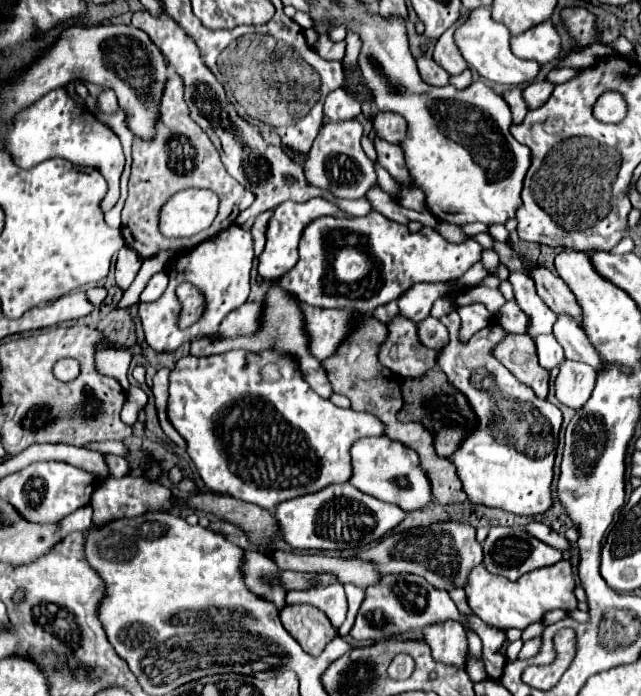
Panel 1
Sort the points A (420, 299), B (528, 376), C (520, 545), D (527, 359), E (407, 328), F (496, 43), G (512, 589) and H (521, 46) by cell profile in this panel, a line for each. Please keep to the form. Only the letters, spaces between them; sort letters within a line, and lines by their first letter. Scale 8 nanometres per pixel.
A
B D
C
E
F
G
H

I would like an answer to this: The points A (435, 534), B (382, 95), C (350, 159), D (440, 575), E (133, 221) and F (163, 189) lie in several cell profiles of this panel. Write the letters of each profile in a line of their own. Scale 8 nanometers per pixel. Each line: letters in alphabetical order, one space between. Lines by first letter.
A D
B
C
E F

